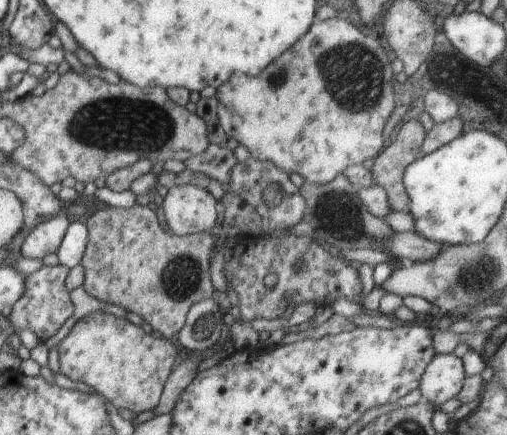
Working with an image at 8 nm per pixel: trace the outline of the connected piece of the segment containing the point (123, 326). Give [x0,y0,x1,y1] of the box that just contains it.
[58,311,177,414]

